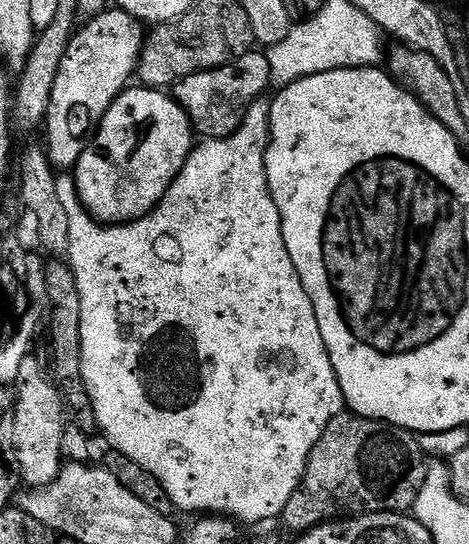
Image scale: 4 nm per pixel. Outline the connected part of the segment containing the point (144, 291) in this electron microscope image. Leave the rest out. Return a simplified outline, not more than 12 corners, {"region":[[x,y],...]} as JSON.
{"region":[[270,101],[103,225],[67,190],[101,436],[281,518],[346,403]]}

